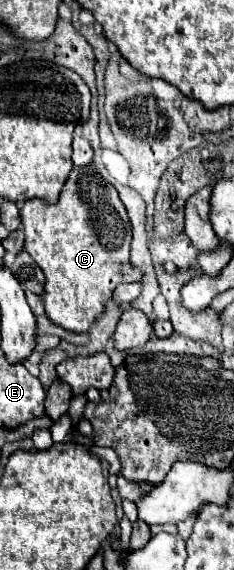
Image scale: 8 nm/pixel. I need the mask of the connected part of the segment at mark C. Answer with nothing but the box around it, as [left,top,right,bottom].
[20,166,140,334]

